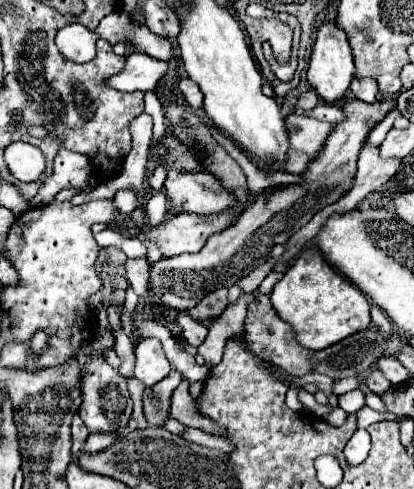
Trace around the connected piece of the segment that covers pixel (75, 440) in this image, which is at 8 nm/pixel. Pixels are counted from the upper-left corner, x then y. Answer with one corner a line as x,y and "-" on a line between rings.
74,415
74,419
72,419
72,453
74,455
78,455
82,451
86,437
88,437
86,425
82,423
82,419
78,415

